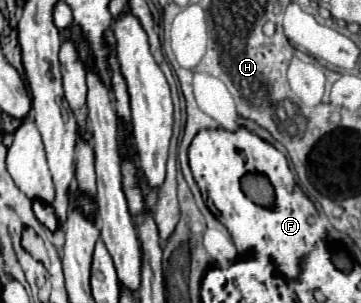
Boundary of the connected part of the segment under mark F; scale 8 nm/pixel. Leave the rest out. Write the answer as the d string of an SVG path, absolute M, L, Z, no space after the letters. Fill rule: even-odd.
M201 130L189 146L189 166L207 208L231 232L241 256L269 256L281 266L281 272L285 272L283 278L295 280L305 254L317 244L327 242L327 232L319 212L315 204L299 190L287 158L275 146L267 144L249 130ZM249 172L259 172L269 178L275 188L275 210L255 206L245 196L241 178Z

